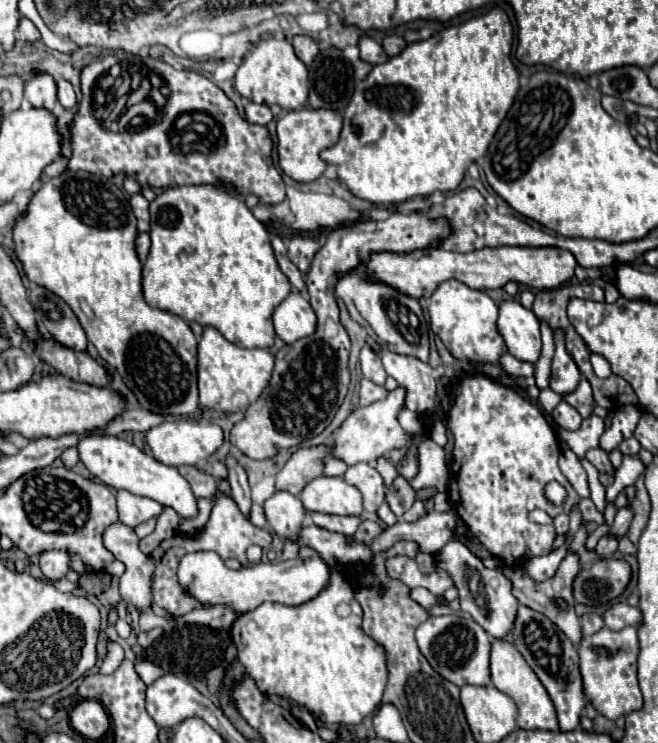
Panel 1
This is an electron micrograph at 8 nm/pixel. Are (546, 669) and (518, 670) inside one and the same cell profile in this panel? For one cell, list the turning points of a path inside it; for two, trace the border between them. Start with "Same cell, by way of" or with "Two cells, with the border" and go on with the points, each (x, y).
Two cells, with the border (514, 643), (519, 653), (529, 664), (529, 667), (539, 677), (539, 681), (545, 686), (546, 692), (549, 694), (550, 700), (556, 709), (558, 730)

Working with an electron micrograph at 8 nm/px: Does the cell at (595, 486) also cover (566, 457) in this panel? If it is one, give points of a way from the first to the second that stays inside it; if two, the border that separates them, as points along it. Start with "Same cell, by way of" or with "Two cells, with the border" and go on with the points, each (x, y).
Two cells, with the border (582, 460), (582, 464), (584, 465), (584, 468), (586, 469), (586, 472), (588, 473), (589, 477), (590, 497)

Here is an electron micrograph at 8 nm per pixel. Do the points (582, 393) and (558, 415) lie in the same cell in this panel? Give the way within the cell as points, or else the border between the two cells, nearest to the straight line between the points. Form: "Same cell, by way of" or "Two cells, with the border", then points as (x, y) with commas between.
Two cells, with the border (563, 400), (567, 401), (569, 405), (575, 407), (575, 409), (577, 409), (577, 411), (581, 414), (581, 417), (584, 418)

